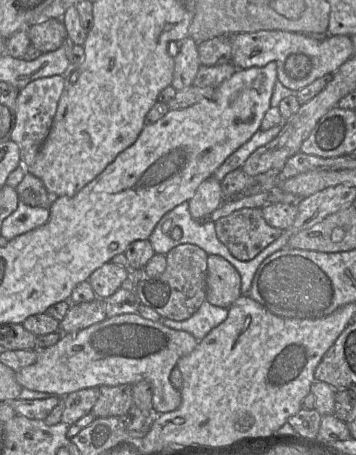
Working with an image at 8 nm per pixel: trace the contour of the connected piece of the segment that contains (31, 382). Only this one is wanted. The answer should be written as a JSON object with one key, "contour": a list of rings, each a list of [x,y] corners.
{"contour":[[[120,314],[106,318],[75,333],[62,334],[53,346],[38,349],[38,358],[32,365],[16,372],[16,379],[23,387],[64,397],[69,393],[90,387],[117,386],[147,380],[153,387],[153,414],[162,414],[176,410],[182,402],[181,392],[170,381],[170,373],[178,360],[190,354],[199,341],[190,333],[175,330],[165,325],[141,317],[139,314]]]}

